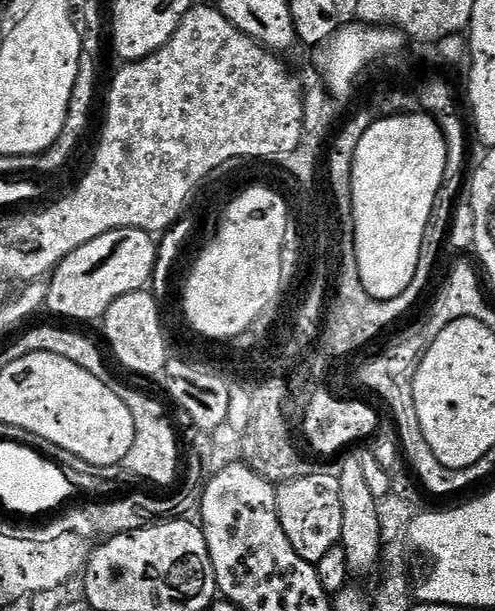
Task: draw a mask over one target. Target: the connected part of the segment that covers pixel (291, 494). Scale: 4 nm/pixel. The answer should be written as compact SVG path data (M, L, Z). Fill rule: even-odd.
M324 471L289 483L281 483L278 488L278 504L286 538L290 538L294 550L304 560L320 561L331 547L341 543L342 494L339 490L338 475L330 476Z

